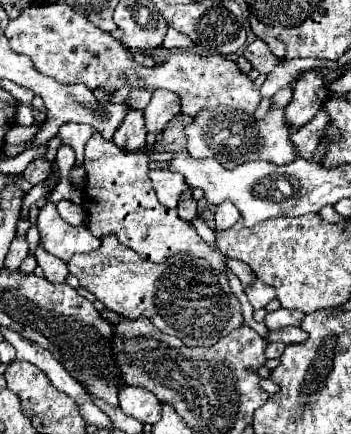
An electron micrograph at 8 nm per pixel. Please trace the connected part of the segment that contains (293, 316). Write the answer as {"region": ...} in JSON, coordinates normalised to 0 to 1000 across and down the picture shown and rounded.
{"region":[[[798,710],[786,719],[769,719],[752,733],[752,747],[764,751],[764,760],[798,760],[798,756],[815,756],[815,751],[855,751],[860,733],[866,733],[866,719],[855,719],[855,714]]]}

